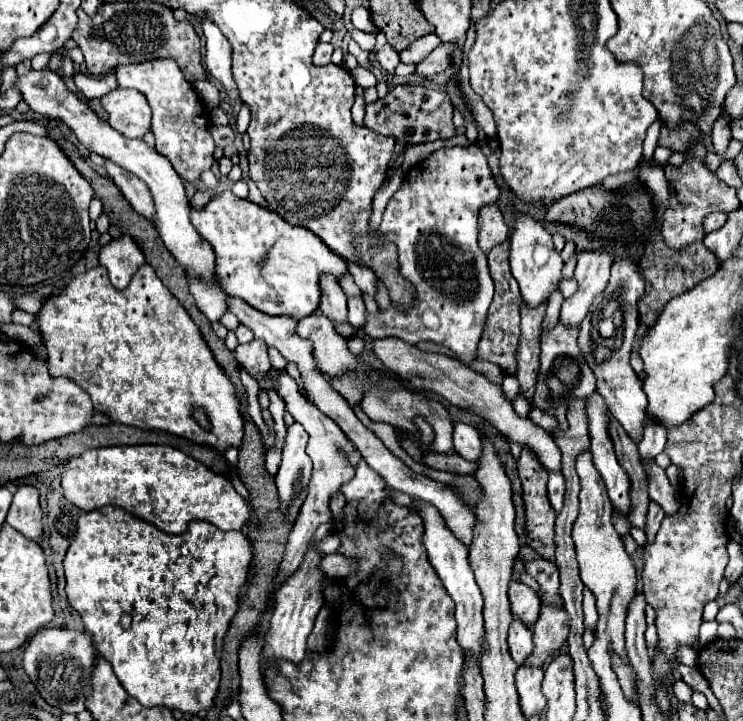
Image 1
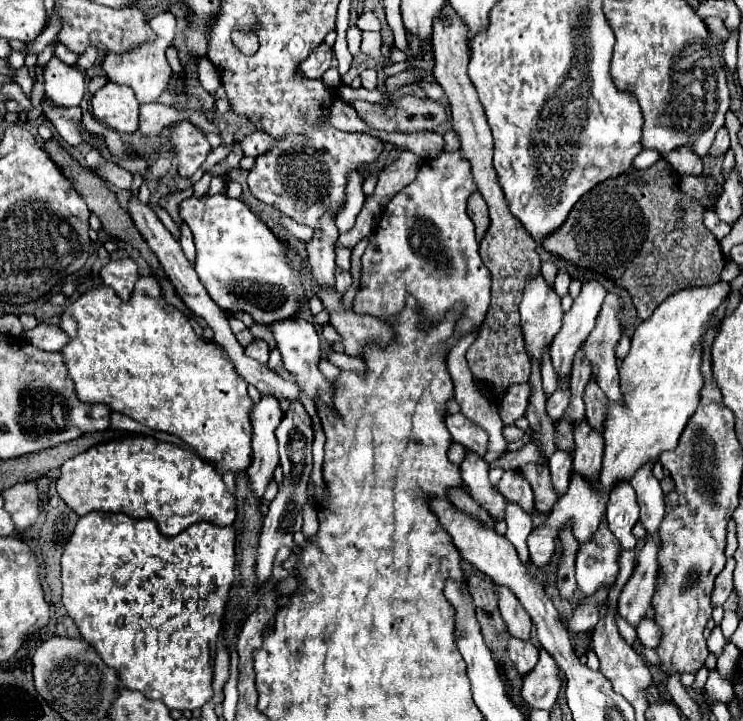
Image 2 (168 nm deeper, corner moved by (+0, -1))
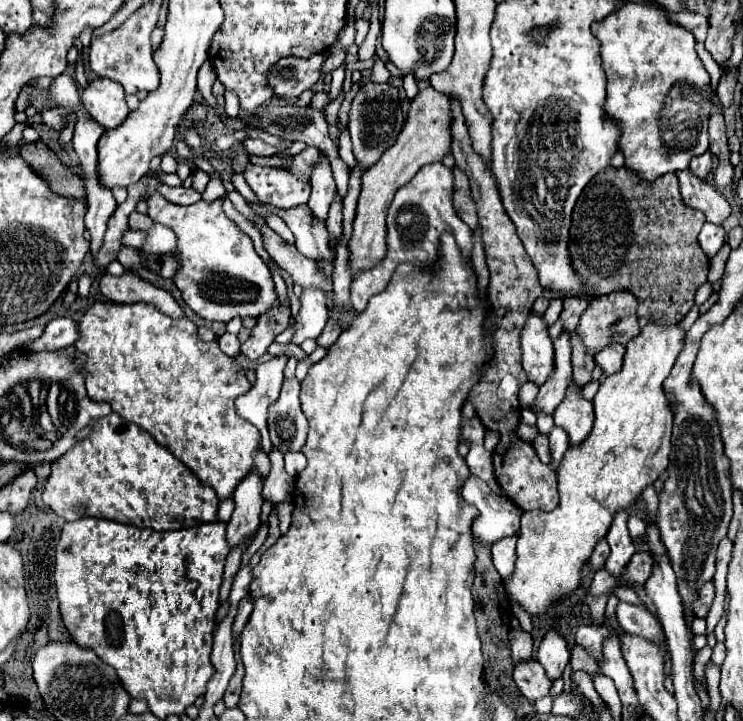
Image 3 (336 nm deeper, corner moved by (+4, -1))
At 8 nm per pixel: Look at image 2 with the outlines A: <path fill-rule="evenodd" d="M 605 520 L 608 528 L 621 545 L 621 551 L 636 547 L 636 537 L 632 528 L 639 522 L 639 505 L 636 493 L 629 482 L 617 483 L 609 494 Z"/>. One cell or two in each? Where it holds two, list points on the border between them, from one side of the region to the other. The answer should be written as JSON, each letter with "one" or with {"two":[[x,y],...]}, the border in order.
{"A":"one"}

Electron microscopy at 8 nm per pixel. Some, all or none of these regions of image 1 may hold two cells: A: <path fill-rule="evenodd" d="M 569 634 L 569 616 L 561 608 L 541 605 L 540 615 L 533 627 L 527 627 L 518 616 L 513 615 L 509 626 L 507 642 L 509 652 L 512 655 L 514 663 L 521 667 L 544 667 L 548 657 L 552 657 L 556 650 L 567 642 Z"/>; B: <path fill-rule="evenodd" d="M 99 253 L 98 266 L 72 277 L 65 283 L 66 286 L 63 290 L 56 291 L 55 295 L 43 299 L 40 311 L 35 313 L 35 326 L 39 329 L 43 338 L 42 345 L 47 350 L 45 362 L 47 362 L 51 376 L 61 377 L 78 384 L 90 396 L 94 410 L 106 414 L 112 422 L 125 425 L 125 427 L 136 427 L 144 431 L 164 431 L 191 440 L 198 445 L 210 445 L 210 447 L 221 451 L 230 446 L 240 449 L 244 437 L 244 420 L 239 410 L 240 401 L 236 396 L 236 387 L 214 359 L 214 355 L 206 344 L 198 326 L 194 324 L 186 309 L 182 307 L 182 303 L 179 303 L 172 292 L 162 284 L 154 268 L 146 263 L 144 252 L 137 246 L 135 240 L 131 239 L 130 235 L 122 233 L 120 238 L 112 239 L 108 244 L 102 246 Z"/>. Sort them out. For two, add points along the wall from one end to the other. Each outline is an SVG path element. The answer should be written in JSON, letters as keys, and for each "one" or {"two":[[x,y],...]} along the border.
{"A":{"two":[[532,628],[533,649],[521,665]]},"B":{"two":[[145,263],[122,289],[109,281],[106,271],[99,265]]}}

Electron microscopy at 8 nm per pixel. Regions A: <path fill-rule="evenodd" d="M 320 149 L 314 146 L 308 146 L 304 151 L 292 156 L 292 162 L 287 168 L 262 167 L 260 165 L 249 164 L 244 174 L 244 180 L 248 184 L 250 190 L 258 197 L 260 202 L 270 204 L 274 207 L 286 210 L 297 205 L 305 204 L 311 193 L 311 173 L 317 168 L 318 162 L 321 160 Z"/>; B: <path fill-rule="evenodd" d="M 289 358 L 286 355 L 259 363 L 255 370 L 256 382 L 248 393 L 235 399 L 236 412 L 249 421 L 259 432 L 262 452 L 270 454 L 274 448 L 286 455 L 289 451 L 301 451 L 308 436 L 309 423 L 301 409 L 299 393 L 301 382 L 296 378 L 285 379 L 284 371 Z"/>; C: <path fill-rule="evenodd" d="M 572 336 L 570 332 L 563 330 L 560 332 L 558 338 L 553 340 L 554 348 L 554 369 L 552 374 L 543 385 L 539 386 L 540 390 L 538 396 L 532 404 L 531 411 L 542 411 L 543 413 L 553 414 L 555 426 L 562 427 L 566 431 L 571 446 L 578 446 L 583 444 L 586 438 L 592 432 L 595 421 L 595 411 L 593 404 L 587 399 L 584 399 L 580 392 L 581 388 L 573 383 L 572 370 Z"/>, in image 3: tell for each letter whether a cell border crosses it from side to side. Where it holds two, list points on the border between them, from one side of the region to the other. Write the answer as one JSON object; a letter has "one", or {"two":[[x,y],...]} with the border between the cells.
{"A":{"two":[[285,170],[297,177],[308,184]]},"B":{"two":[[285,379],[281,384],[277,398],[269,407],[267,416],[268,435],[274,447]]},"C":{"two":[[572,381],[563,398],[553,410],[553,413]]}}

